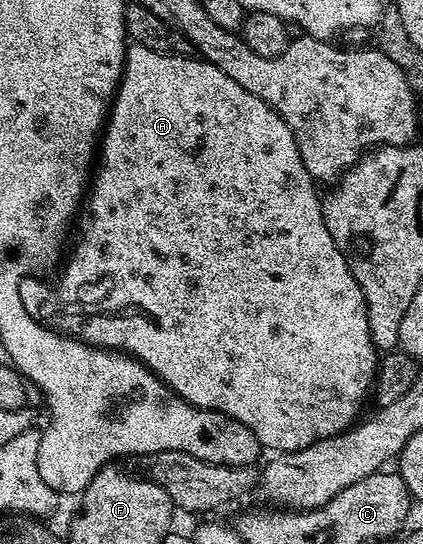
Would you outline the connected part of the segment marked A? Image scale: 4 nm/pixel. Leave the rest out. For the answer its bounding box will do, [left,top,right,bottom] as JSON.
[18,43,380,454]

